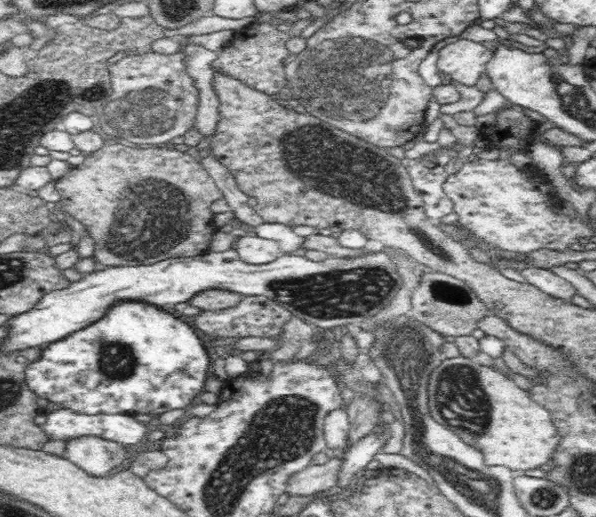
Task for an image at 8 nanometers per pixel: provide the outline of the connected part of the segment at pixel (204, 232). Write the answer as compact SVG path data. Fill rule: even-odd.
M105 142L102 148L84 156L82 164L72 168L58 180L54 180L54 186L61 194L59 200L59 207L65 212L74 216L77 222L82 222L85 230L89 232L87 237L93 239L95 244L95 253L93 259L98 261L98 266L132 266L132 265L149 265L150 263L157 263L169 258L192 258L203 255L209 251L210 241L212 235L218 230L218 227L212 222L212 212L210 205L215 200L223 198L223 193L217 187L215 180L208 175L208 172L202 167L199 160L193 158L187 152L179 151L172 148L171 145L167 147L145 147L134 148L129 146L118 147L118 143Z

